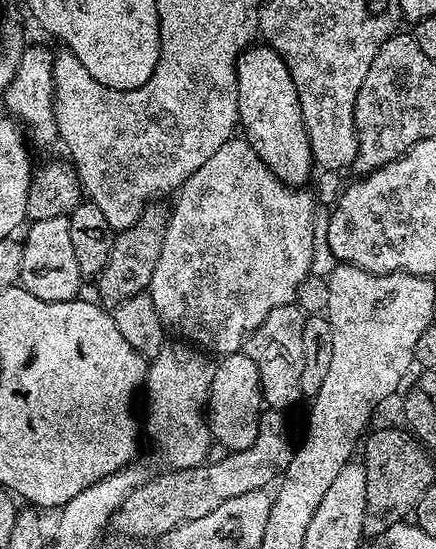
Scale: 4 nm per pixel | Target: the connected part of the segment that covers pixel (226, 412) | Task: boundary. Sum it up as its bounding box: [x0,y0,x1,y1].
[208,351,264,452]

